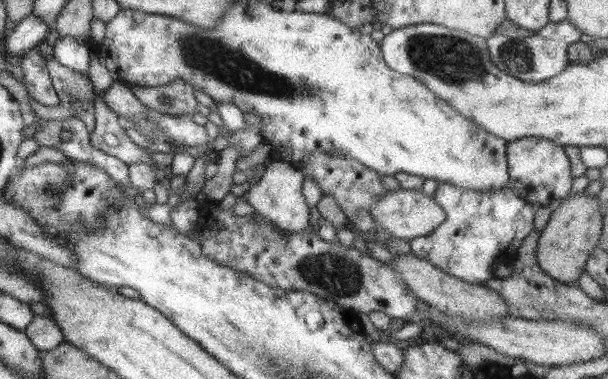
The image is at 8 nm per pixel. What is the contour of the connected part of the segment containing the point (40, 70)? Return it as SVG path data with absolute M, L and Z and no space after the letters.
M34 49L24 54L17 63L22 69L27 95L46 107L59 104L58 94L54 91L51 78L46 69L46 59Z

